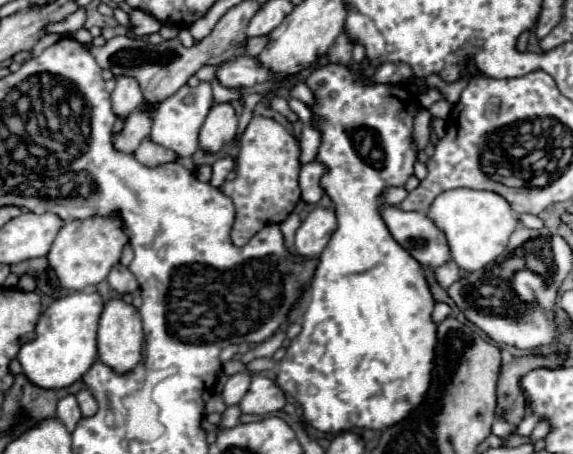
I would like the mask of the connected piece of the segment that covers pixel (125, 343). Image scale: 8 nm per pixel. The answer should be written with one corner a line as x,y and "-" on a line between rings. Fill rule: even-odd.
111,299
105,303
105,309
99,319
99,331
97,331
97,355
99,361
105,365
111,365
115,371
125,373
127,369
133,369
141,361
141,347
143,347
143,327
139,311
125,303
123,299

